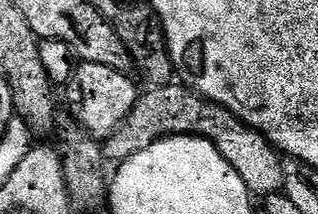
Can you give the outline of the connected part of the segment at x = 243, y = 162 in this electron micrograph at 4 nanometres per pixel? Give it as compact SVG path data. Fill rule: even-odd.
M172 82L163 86L150 87L137 97L135 108L121 122L120 127L102 143L103 156L106 161L122 162L141 152L160 138L175 134L191 134L214 143L235 172L243 177L248 185L250 195L264 198L280 193L284 189L285 177L282 157L278 151L261 134L250 129L229 109L213 101L207 101L200 94L184 83Z

